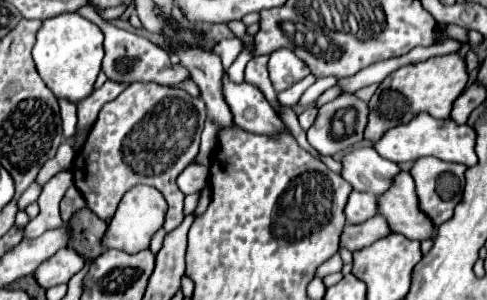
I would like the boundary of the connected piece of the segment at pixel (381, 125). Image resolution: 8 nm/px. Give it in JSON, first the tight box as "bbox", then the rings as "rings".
{"bbox":[364,54,468,142],"rings":[[[460,54],[434,56],[424,62],[408,64],[392,72],[376,90],[370,100],[370,118],[366,126],[364,138],[374,142],[386,130],[398,126],[400,122],[410,122],[420,112],[428,112],[434,118],[450,118],[450,110],[454,100],[462,94],[468,84],[468,72],[464,58]]]}

